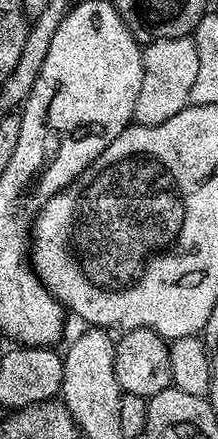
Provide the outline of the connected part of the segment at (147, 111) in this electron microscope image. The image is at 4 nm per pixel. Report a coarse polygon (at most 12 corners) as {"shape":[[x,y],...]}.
{"shape":[[192,38],[147,45],[134,120],[158,126],[188,107]]}

